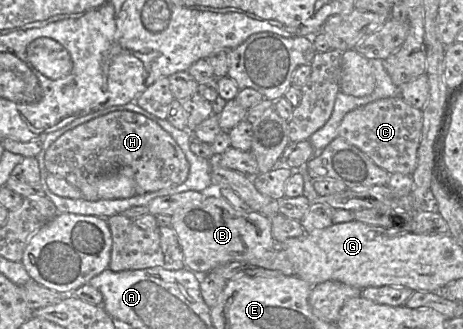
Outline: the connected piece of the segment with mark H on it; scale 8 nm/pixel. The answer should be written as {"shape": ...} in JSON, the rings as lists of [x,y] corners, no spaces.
{"shape":[[[120,110],[62,134],[46,150],[44,163],[50,174],[64,178],[79,189],[86,200],[98,200],[97,179],[120,169],[133,171],[136,195],[177,186],[185,182],[189,174],[189,162],[168,132],[142,114]]]}

